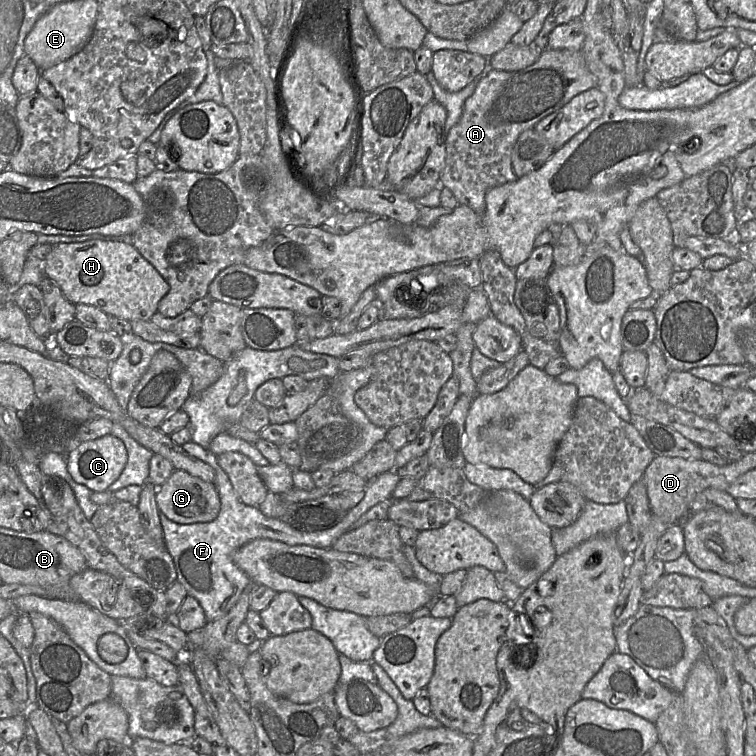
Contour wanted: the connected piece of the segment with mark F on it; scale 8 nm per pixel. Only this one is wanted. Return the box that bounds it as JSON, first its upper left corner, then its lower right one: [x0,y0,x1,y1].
[159,441,401,622]

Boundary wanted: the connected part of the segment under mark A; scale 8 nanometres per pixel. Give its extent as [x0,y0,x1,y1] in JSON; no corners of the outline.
[440,48,597,215]

